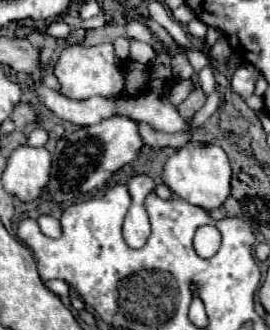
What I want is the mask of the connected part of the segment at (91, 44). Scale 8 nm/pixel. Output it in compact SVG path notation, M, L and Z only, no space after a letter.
M125 24L104 26L89 30L86 35L87 46L67 46L57 64L55 64L55 76L61 82L61 92L71 100L87 100L95 94L117 98L123 96L123 66L117 66L115 54L111 48L111 41L116 37L126 37Z

